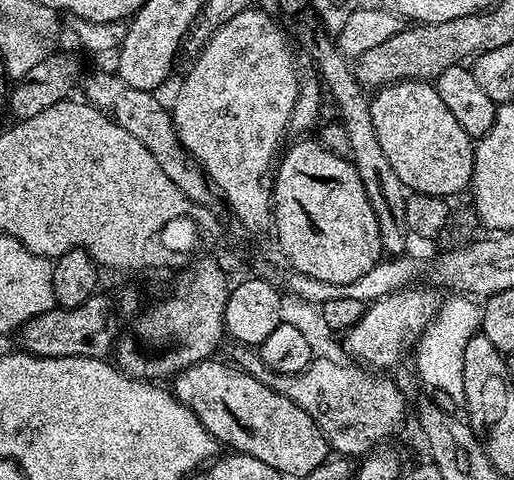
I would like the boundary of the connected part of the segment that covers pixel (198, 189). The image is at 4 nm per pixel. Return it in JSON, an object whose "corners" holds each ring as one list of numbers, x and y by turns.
{"corners":[[93,73,88,79,84,79,84,97,96,108,107,111,121,128,127,130,134,138,137,138,159,163,163,173,195,204,204,203,207,192,205,184,205,173,196,164,191,164,187,150,181,147,175,130,175,122,170,109,163,106,162,102,152,92,137,90,124,83,118,75]]}

